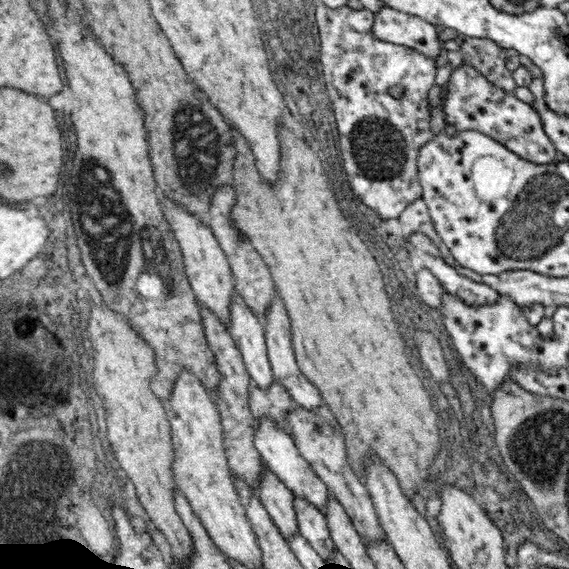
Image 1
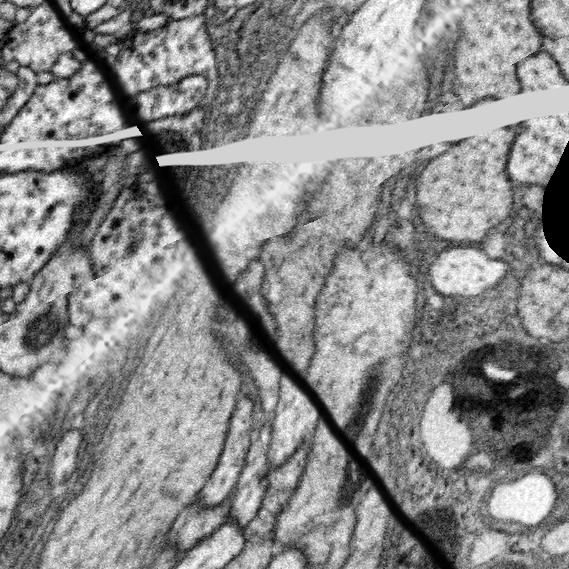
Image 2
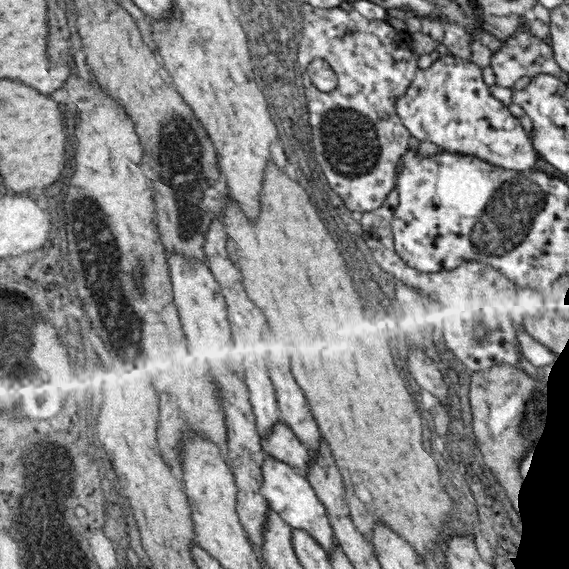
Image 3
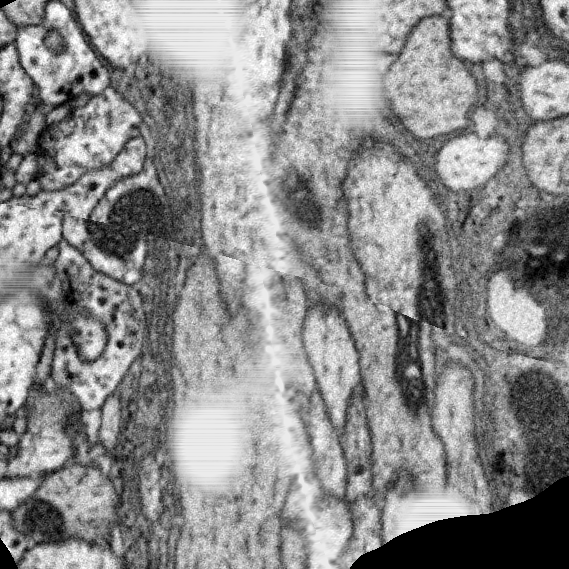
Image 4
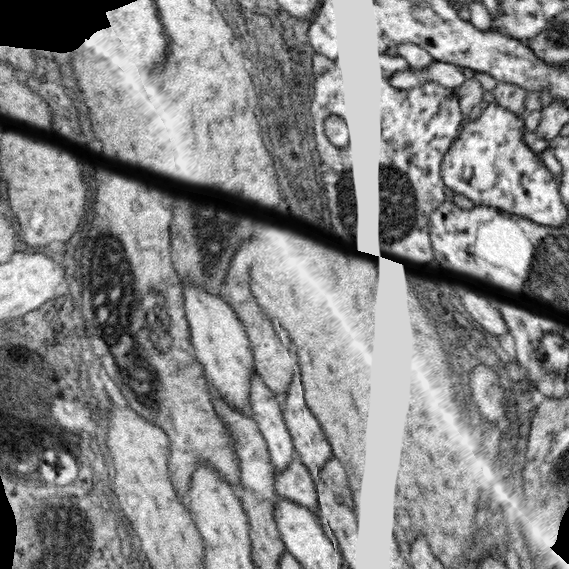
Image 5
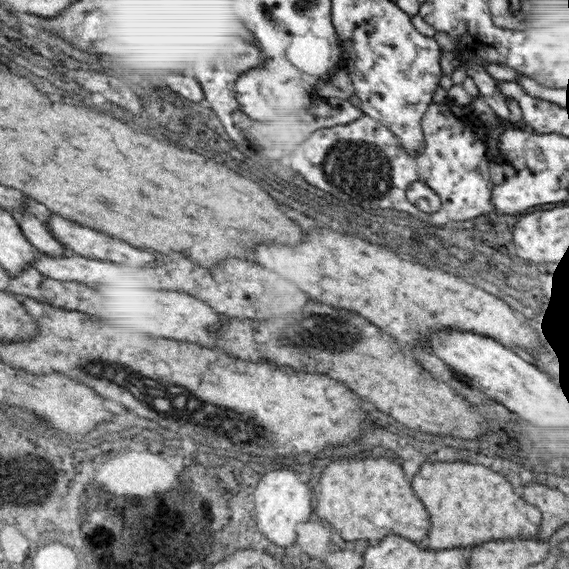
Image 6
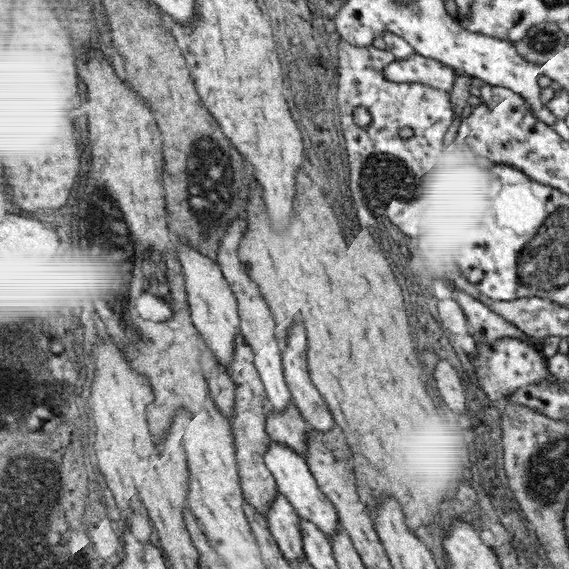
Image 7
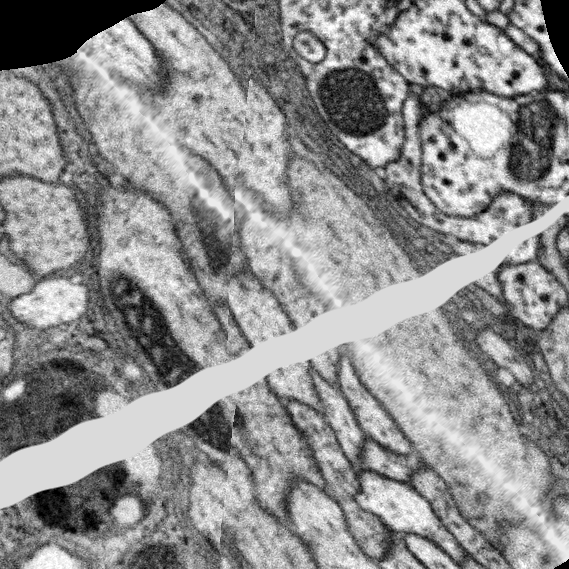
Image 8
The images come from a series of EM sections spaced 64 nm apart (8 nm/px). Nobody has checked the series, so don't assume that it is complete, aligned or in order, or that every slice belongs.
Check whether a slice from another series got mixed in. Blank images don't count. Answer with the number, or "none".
none

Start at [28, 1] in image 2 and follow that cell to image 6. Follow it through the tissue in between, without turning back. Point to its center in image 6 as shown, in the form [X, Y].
[524, 0]

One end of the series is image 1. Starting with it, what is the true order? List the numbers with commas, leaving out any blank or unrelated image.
1, 7, 5, 3, 8, 6, 4, 2

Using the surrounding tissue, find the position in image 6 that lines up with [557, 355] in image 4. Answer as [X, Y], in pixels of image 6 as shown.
[72, 493]

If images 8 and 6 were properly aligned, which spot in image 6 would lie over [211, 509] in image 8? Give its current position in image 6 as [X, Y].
[77, 415]

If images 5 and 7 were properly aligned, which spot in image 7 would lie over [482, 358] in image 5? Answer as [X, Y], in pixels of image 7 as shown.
[447, 361]

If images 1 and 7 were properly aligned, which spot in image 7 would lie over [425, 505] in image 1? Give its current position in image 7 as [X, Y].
[427, 528]

